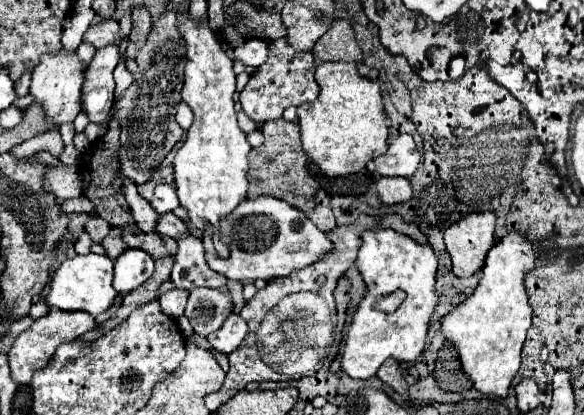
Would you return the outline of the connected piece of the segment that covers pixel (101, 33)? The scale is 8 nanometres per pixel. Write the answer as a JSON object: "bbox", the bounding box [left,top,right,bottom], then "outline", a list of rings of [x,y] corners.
{"bbox":[83,20,119,48],"outline":[[[101,20],[99,24],[89,26],[83,36],[85,42],[93,44],[95,48],[105,48],[119,40],[119,22],[117,20]]]}

